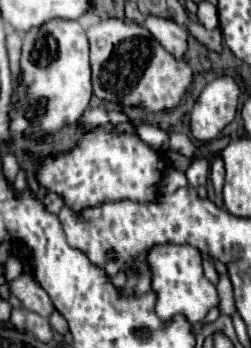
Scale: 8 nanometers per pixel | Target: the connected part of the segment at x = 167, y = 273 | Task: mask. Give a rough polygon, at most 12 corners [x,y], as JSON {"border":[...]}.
{"border":[[155,244],[151,268],[155,314],[169,324],[183,314],[201,322],[217,306],[189,244]]}

